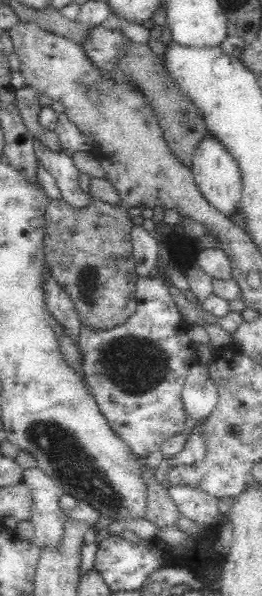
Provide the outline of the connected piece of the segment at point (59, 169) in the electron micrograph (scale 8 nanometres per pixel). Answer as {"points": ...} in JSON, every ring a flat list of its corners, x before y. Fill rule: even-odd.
{"points":[[34,138,35,155,39,164,50,172,56,181,56,187,60,189,62,199,73,208,84,208,94,202,91,194,82,191,79,186,79,172,74,163,70,152,63,150,50,150,41,143,40,139]]}

